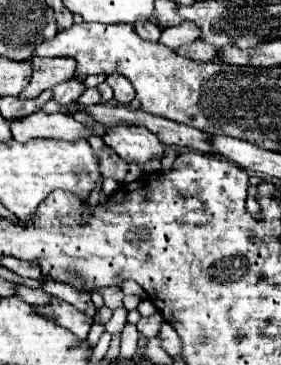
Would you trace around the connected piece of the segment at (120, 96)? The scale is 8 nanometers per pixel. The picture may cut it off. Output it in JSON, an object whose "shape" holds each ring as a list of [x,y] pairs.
{"shape":[[[109,74],[109,76],[107,76],[107,84],[113,88],[115,100],[117,100],[119,104],[129,104],[129,102],[135,98],[135,90],[133,90],[131,82],[129,82],[125,76]]]}

